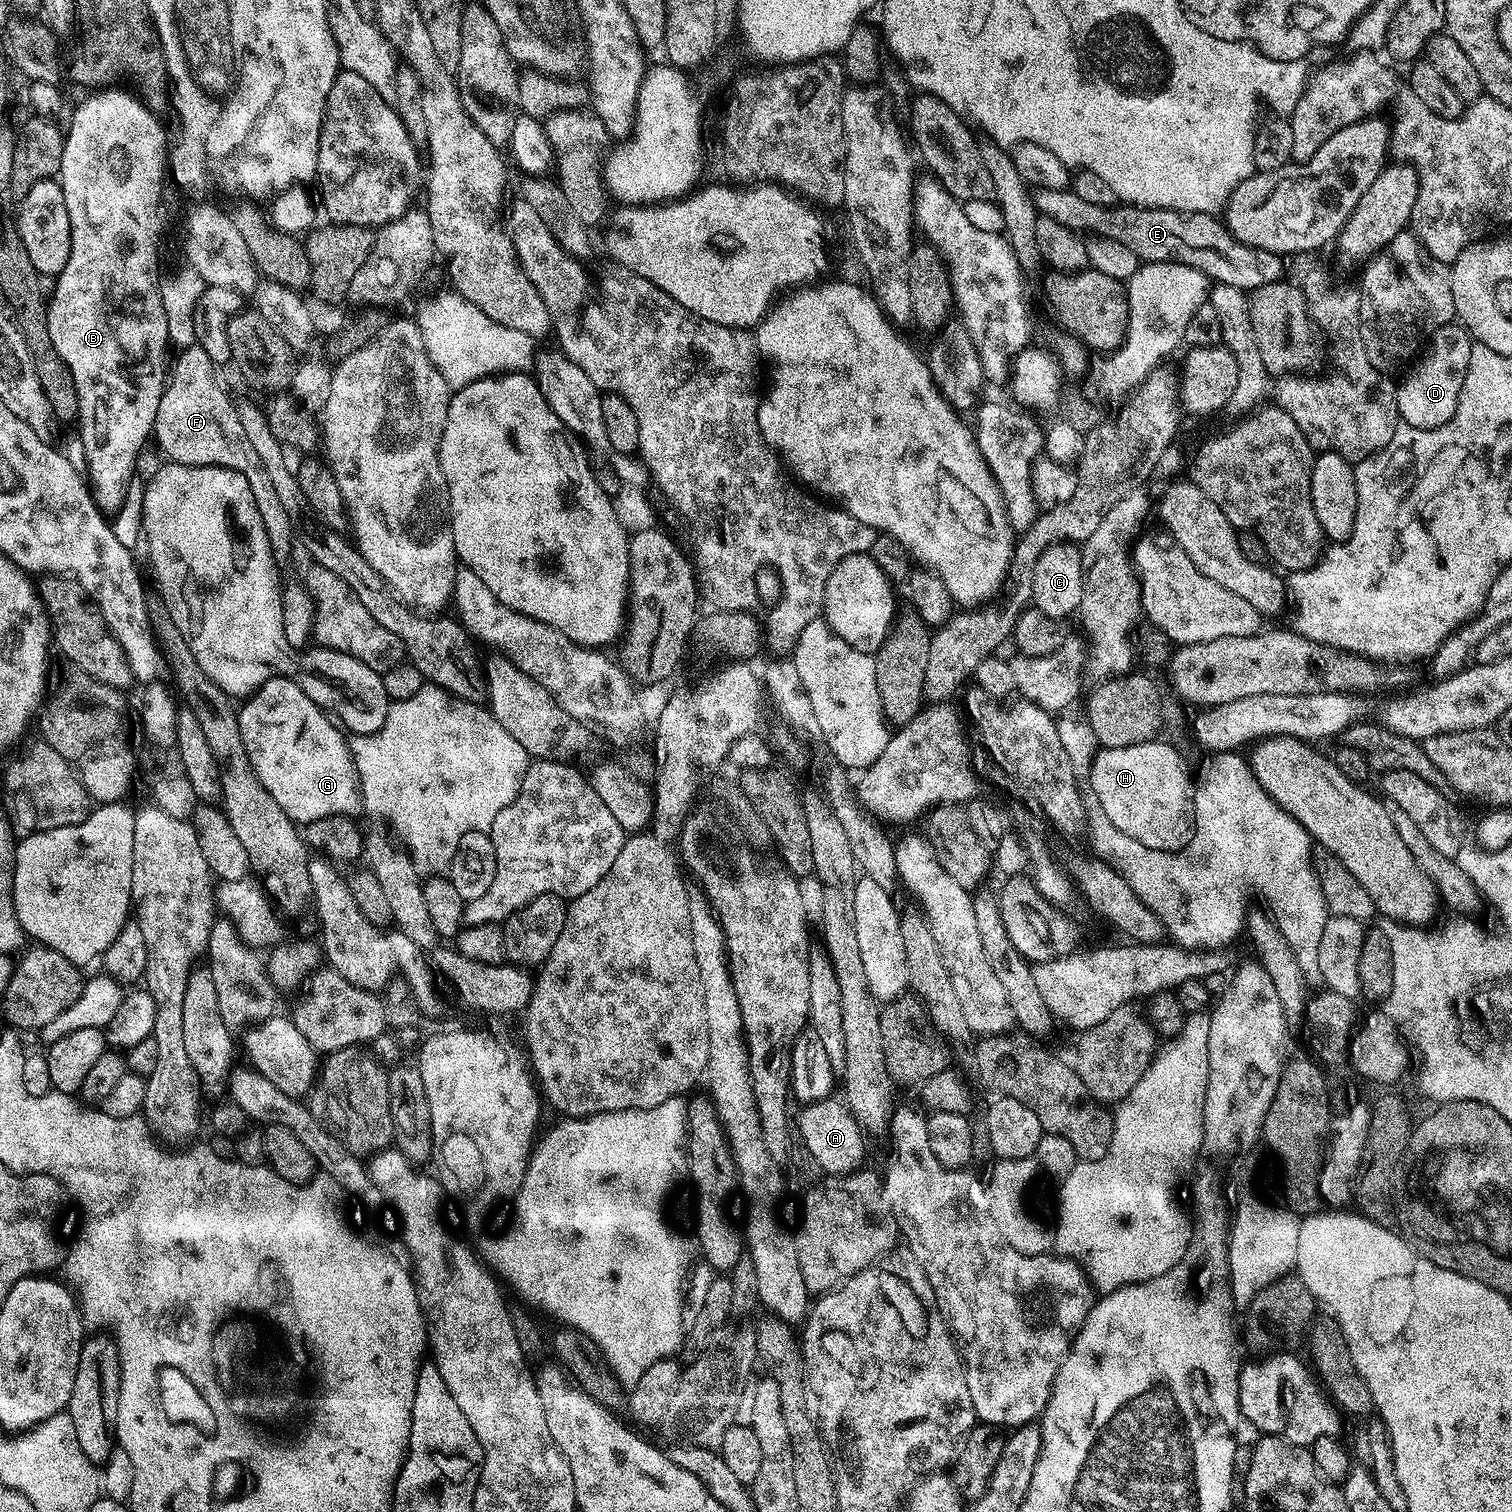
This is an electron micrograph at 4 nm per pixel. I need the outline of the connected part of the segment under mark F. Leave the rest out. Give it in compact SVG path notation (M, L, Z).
M199 343L184 349L178 356L174 368L170 370L162 398L159 399L155 424L152 427L153 439L169 461L182 465L214 465L240 472L250 484L255 506L266 528L272 556L277 563L291 554L295 535L290 518L282 507L275 489L262 466L260 458L236 415L234 400L229 397L216 376L215 362Z

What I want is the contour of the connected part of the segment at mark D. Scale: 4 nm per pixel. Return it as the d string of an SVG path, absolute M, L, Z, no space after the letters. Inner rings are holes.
M1459 322L1447 324L1432 332L1414 363L1407 369L1408 377L1399 381L1396 389L1398 410L1403 423L1412 428L1430 430L1454 418L1458 410L1458 394L1462 394L1462 382L1466 382L1466 374L1470 370L1473 343L1472 335Z

